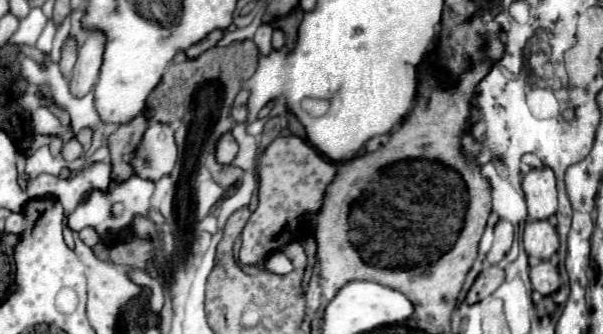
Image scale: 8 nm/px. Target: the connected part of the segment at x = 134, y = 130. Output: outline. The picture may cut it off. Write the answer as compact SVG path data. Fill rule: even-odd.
M146 114L136 116L132 122L118 126L118 130L108 138L110 158L112 158L112 180L124 182L132 176L130 168L130 152L138 146L142 132L146 130Z

